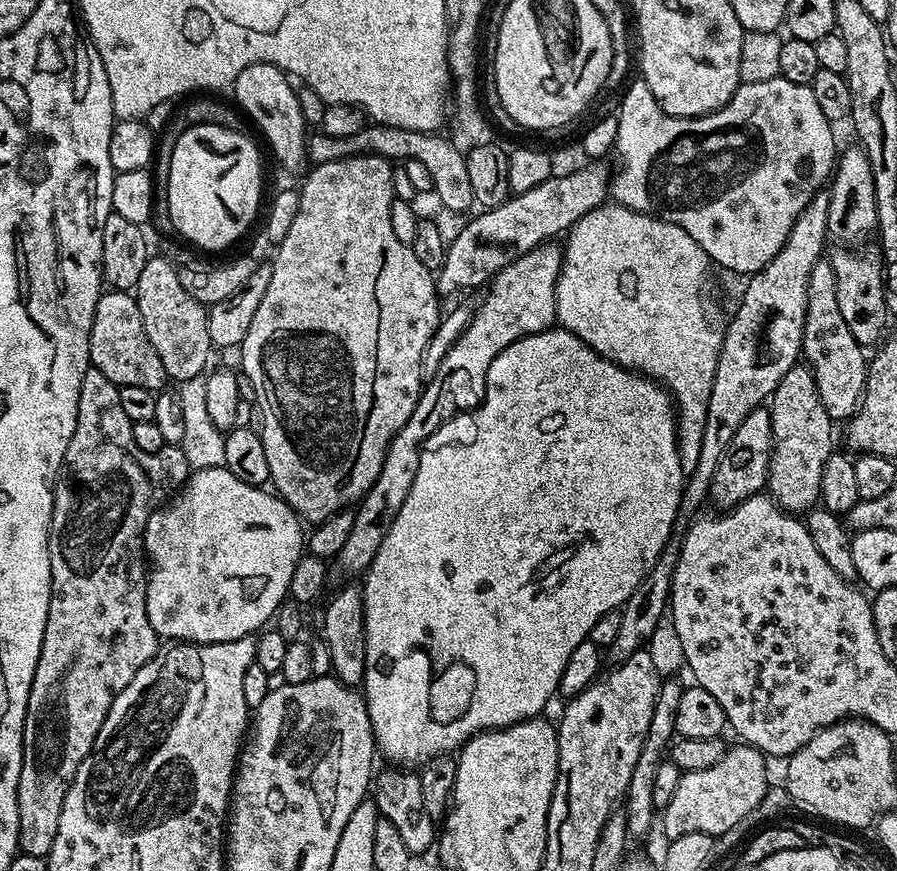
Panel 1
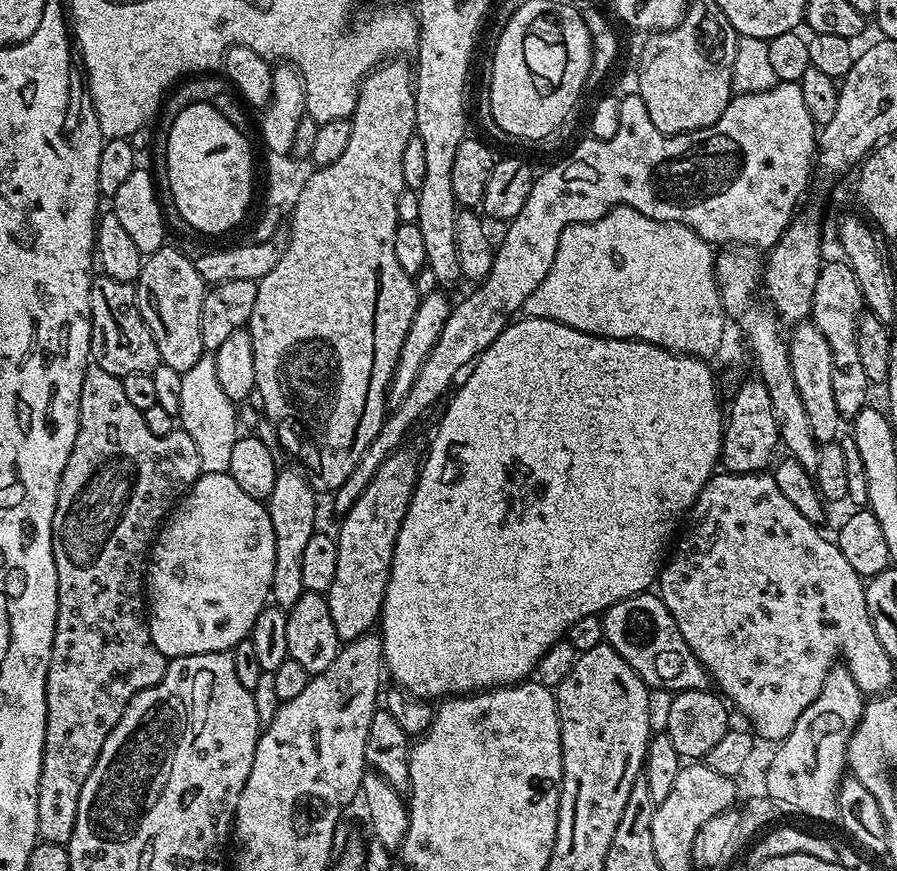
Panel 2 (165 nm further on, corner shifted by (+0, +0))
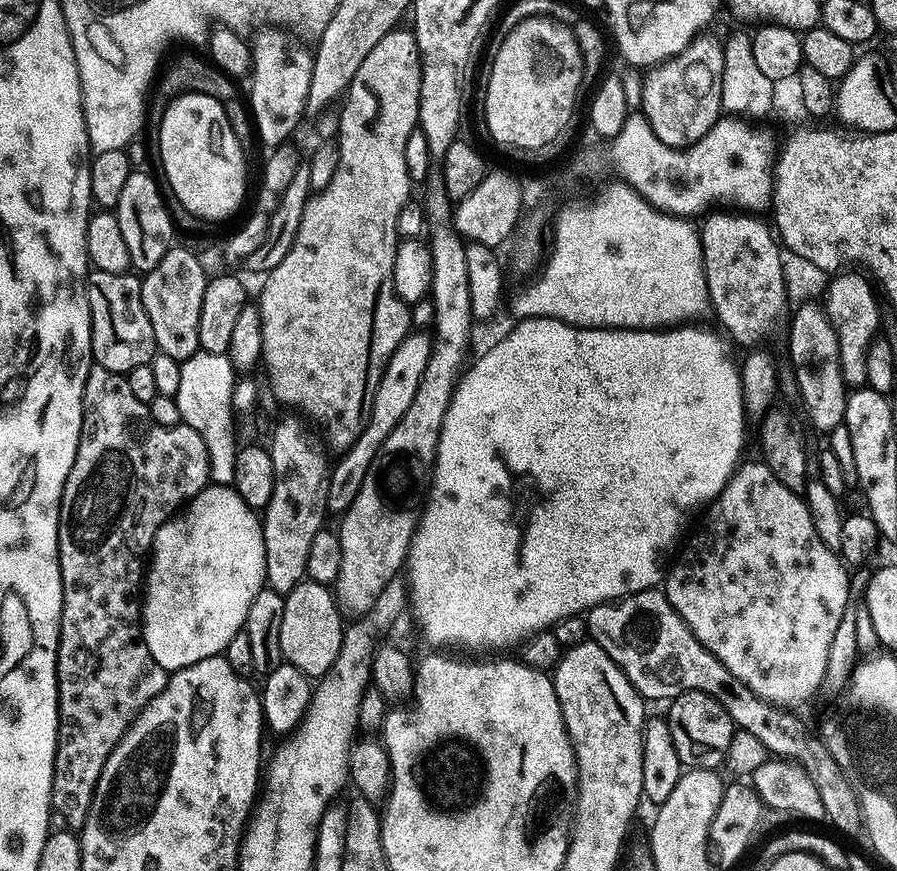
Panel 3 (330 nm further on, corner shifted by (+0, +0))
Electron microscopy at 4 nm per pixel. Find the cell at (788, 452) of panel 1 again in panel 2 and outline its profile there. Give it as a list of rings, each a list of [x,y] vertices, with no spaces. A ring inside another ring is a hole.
[[[801,322],[791,329],[787,337],[790,354],[790,370],[794,370],[794,382],[798,386],[798,394],[802,394],[802,403],[806,406],[806,414],[810,417],[810,427],[814,430],[814,438],[820,444],[831,444],[841,435],[842,417],[838,414],[838,405],[834,403],[834,354],[830,354],[830,346],[822,335],[822,330],[811,322]]]

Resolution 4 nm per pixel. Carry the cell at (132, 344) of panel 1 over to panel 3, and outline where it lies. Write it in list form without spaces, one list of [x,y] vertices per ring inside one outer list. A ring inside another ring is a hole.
[[[89,271],[86,277],[88,305],[92,319],[92,358],[106,370],[126,374],[134,366],[151,364],[158,351],[154,326],[142,306],[141,277],[131,271],[110,274]]]

